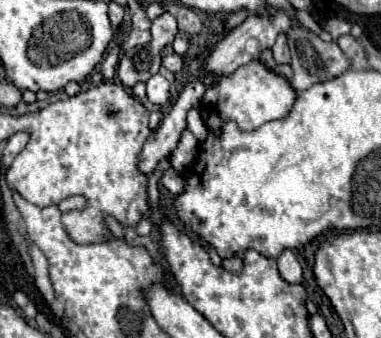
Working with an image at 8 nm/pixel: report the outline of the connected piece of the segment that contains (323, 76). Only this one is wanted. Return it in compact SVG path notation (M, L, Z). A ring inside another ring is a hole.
M294 26L292 30L288 30L288 46L292 50L290 84L294 90L306 90L318 82L328 82L352 68L352 60L340 50L340 46L336 42L324 42L320 36L316 36L314 32L310 32L306 28Z

